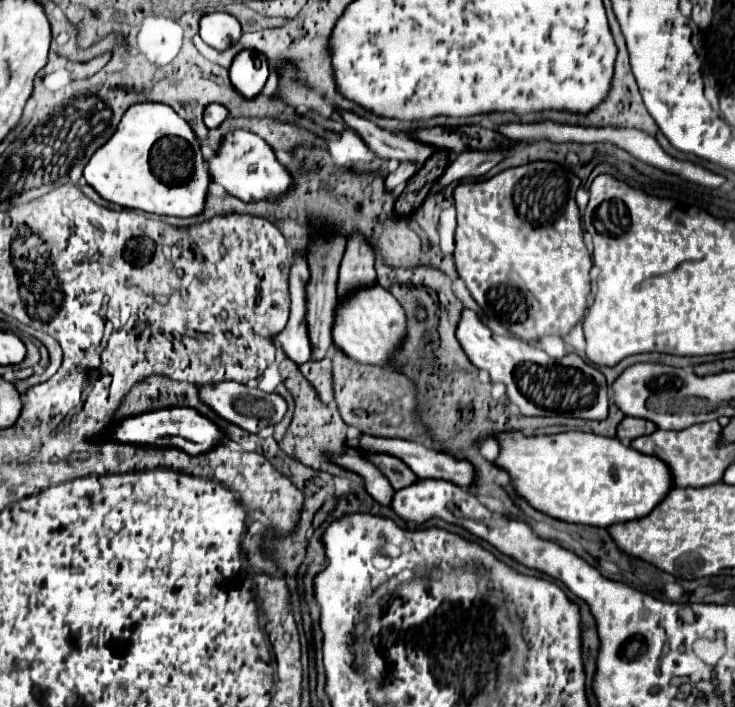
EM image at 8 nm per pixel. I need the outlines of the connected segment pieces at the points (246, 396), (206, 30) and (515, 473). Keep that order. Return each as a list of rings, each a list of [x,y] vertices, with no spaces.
[[[220,382],[216,386],[200,386],[200,398],[218,416],[222,416],[228,422],[238,424],[240,428],[244,428],[246,432],[252,432],[252,434],[260,432],[266,426],[278,424],[288,410],[288,404],[280,394],[266,394],[258,388],[248,388],[248,386],[238,384],[238,382]]]
[[[212,12],[200,20],[200,38],[204,38],[204,42],[216,50],[224,50],[228,44],[236,44],[240,36],[240,22],[226,12]]]
[[[520,432],[500,434],[500,456],[496,464],[516,480],[516,490],[536,510],[566,522],[608,528],[648,516],[674,488],[670,468],[656,456],[636,452],[618,438],[606,438],[592,432],[564,432],[554,436],[524,436]]]

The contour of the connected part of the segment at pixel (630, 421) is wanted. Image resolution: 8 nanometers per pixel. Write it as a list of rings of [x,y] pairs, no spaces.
[[[624,418],[622,420],[622,424],[618,426],[618,438],[622,440],[622,442],[632,442],[632,440],[636,440],[636,438],[640,438],[640,436],[646,436],[646,434],[650,434],[654,428],[646,422],[646,420],[640,420],[640,418]]]

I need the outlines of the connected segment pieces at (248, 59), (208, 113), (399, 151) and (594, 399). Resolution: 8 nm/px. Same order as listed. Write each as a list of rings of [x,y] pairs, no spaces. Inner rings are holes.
[[[242,50],[232,66],[230,66],[230,82],[236,88],[236,92],[248,100],[256,98],[268,80],[268,62],[266,56],[252,52],[252,50]]]
[[[208,104],[204,110],[204,124],[208,128],[218,128],[228,118],[228,110],[222,104]]]
[[[350,112],[342,114],[344,122],[348,126],[352,126],[362,138],[364,142],[384,160],[398,160],[398,162],[416,162],[418,166],[422,166],[434,152],[436,148],[430,144],[424,144],[420,140],[408,138],[406,134],[390,134],[382,128],[378,128],[376,124],[372,124],[370,120],[358,118]]]
[[[472,310],[462,312],[456,336],[472,364],[486,370],[492,382],[502,382],[506,386],[508,400],[518,406],[522,416],[570,416],[584,420],[604,420],[608,416],[606,378],[578,354],[566,354],[554,360],[544,350],[518,338],[494,334]]]

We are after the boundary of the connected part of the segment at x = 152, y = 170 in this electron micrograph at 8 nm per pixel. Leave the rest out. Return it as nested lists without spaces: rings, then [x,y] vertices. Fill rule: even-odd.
[[[142,102],[128,108],[112,138],[86,164],[84,178],[104,200],[122,208],[192,218],[200,216],[206,206],[208,186],[212,182],[206,164],[198,138],[186,120],[168,104]]]

